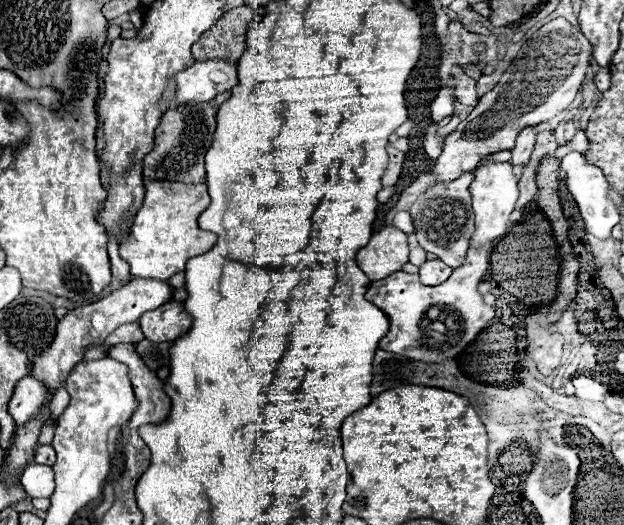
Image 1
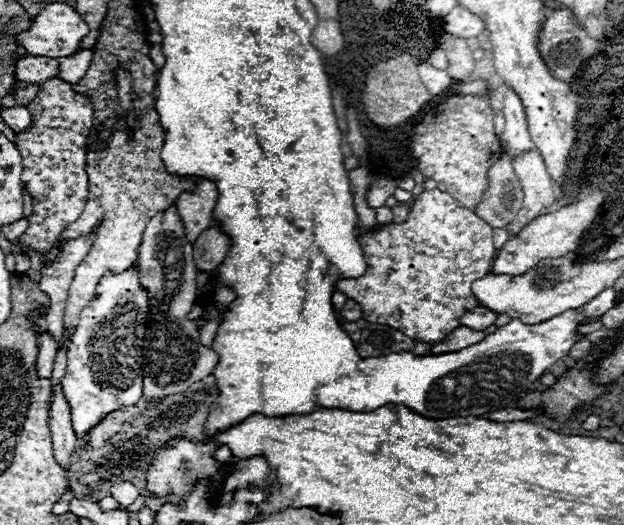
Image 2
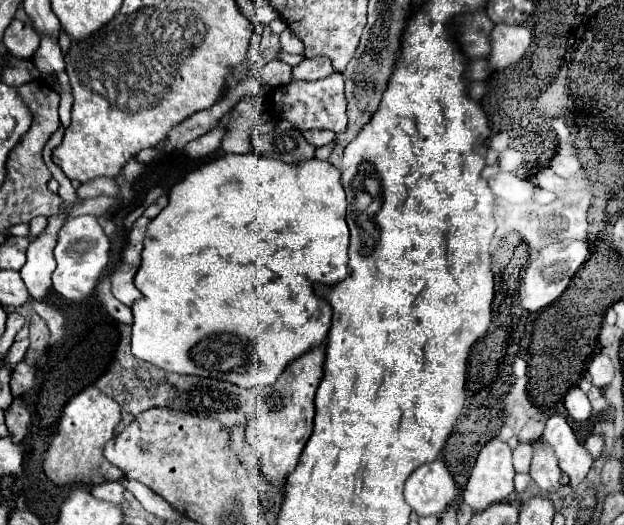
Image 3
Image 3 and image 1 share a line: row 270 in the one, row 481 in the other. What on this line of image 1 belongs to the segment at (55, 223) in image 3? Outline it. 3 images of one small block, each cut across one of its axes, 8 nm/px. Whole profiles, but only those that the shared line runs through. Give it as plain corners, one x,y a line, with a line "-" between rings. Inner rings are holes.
30,464
20,476
20,484
30,498
50,498
54,492
54,472
44,464

